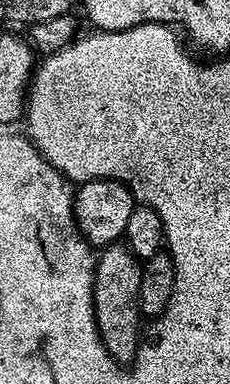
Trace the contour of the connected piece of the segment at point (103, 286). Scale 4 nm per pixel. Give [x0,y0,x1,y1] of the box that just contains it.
[94,242,142,365]

